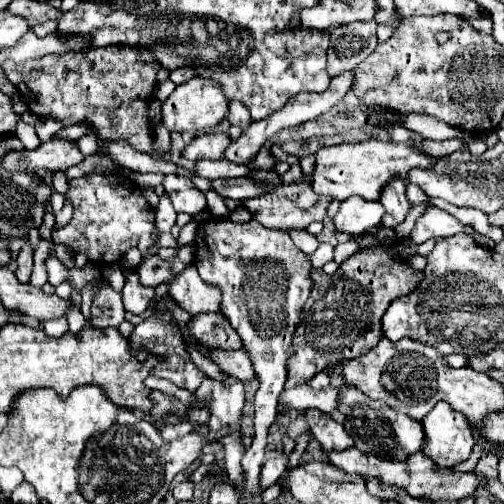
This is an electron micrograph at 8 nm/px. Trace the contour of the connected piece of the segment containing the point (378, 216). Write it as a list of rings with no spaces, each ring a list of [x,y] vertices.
[[[350,197],[340,203],[340,211],[334,219],[334,225],[338,231],[350,233],[350,235],[360,235],[360,233],[366,233],[368,229],[380,225],[384,213],[386,213],[386,209],[382,209],[382,203],[366,201],[362,197]]]

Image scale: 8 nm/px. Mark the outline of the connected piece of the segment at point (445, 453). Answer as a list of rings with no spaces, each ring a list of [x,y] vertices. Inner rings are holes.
[[[438,403],[422,425],[426,431],[424,453],[436,465],[452,467],[468,459],[476,441],[462,413],[450,409],[448,403]]]

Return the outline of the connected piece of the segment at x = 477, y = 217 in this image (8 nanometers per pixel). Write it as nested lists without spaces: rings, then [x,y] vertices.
[[[432,199],[432,205],[438,207],[438,209],[448,211],[448,213],[454,215],[462,225],[470,225],[474,231],[492,237],[496,243],[502,241],[502,229],[500,229],[500,227],[496,227],[496,229],[490,227],[490,225],[488,225],[488,217],[486,217],[482,211],[478,211],[478,209],[466,209],[466,207],[456,207],[456,205],[450,205],[450,203],[442,201],[442,199]]]

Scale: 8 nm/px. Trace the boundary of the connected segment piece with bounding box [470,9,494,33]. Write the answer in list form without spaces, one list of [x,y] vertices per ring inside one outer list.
[[[480,9],[482,11],[482,17],[480,19],[470,19],[470,23],[474,25],[474,27],[478,27],[478,31],[482,31],[482,33],[492,33],[492,19],[490,19],[490,13],[488,11],[484,11],[484,9]]]

